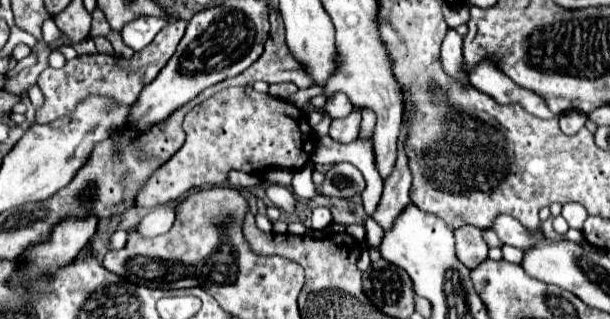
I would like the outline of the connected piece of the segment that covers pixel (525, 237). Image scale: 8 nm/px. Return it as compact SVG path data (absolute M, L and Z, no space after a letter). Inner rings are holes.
M502 214L496 218L492 230L498 234L498 238L502 238L504 244L510 244L514 248L520 248L520 250L530 250L536 246L536 238L534 234L530 234L518 220Z

